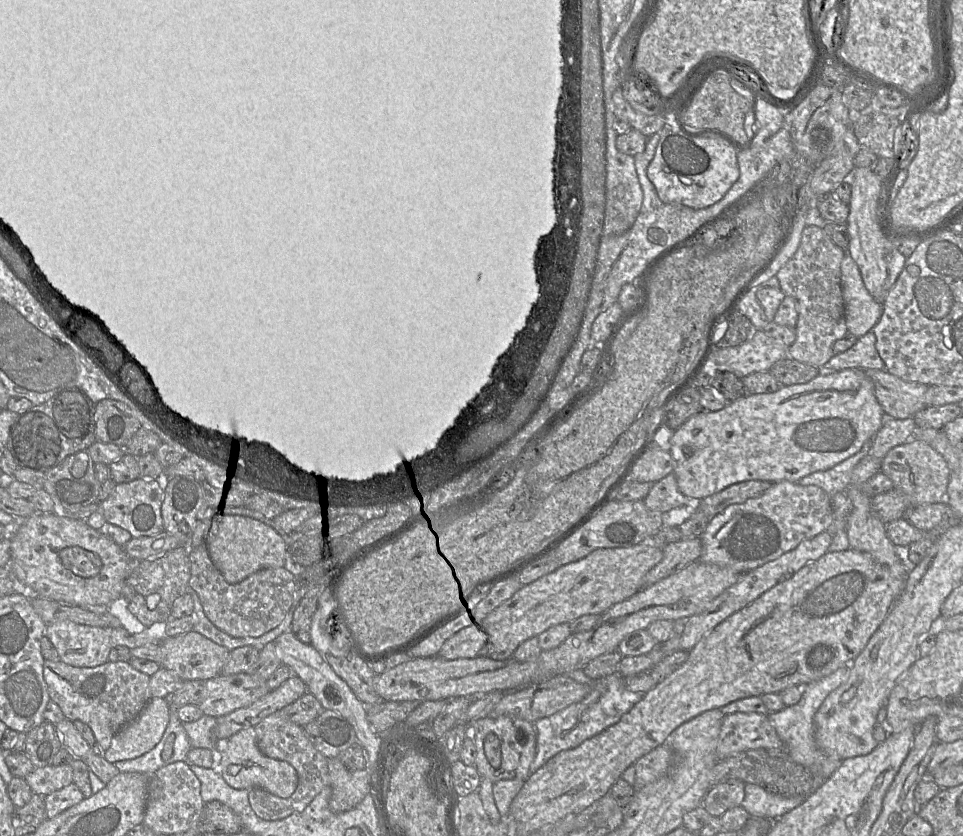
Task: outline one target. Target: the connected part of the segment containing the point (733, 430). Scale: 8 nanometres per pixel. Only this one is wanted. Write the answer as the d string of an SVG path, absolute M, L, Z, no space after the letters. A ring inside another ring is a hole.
M820 369L819 375L803 384L783 386L773 393L745 394L737 400L729 402L727 406L718 411L703 410L693 415L677 430L670 439L670 454L674 460L673 473L676 476L679 490L687 498L702 500L712 494L722 491L736 483L761 480L771 483L781 481L798 482L801 478L817 471L828 470L843 460L856 454L865 442L871 440L879 431L886 419L886 415L877 401L874 393L874 385L863 369L844 369L836 372L824 372ZM690 447L690 454L685 454L684 448Z

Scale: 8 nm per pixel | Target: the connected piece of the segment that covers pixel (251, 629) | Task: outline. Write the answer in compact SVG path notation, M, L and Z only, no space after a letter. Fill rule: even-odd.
M208 544L188 547L190 561L189 589L195 591L200 599L206 617L221 631L234 638L258 637L277 627L289 612L297 584L297 575L284 567L262 569L243 581L230 584L213 563Z

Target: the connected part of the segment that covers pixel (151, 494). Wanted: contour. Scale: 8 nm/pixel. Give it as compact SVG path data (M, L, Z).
M139 477L127 483L116 484L111 494L98 505L98 510L108 524L128 531L133 538L154 536L164 531L161 516L163 481Z

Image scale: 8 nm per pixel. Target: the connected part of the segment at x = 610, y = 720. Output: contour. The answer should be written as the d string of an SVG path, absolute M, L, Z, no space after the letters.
M576 669L571 671L568 676L576 682L590 686L591 690L582 701L533 723L536 729L537 742L535 758L530 766L531 773L538 770L559 752L576 748L585 740L617 723L643 697L641 693L627 690L623 677L618 673L593 680L586 676L582 669Z

